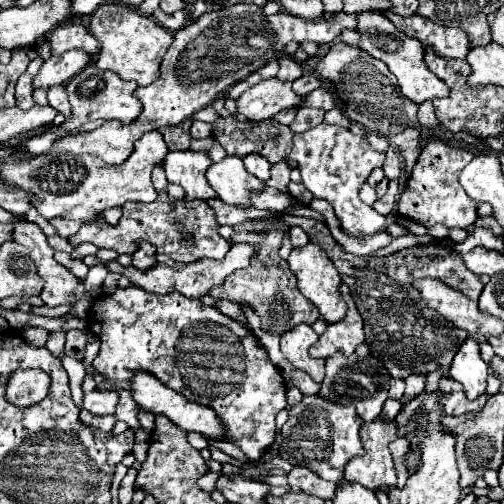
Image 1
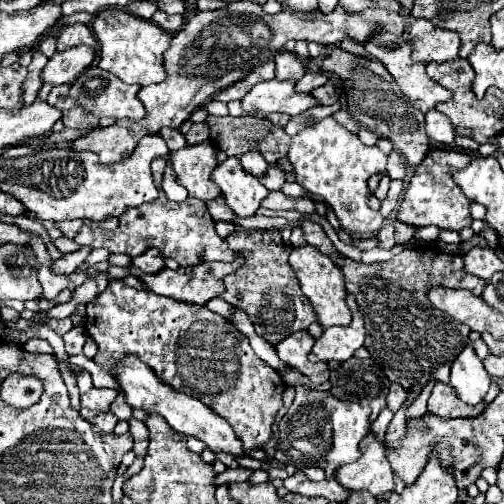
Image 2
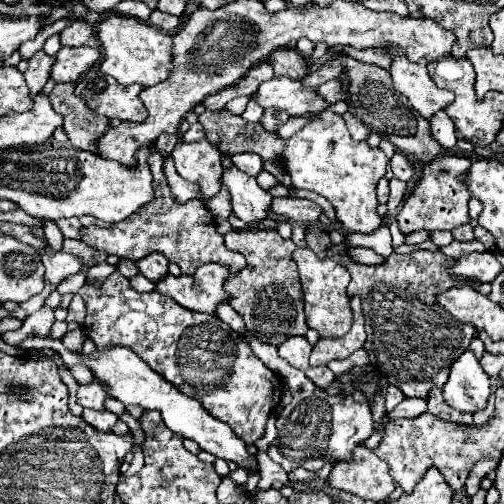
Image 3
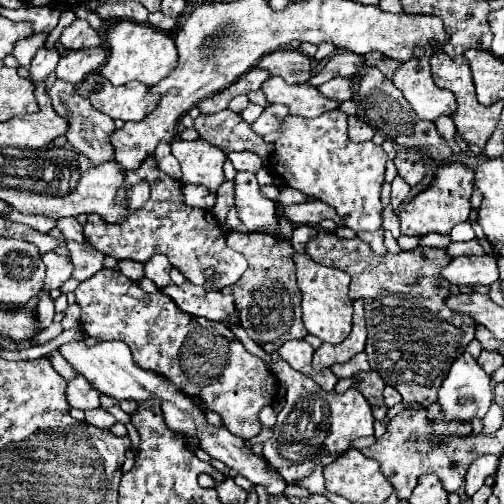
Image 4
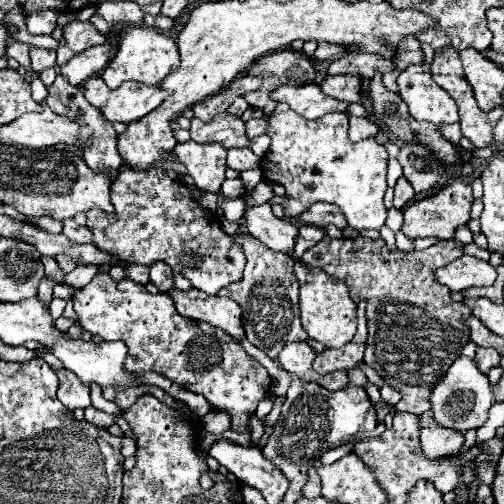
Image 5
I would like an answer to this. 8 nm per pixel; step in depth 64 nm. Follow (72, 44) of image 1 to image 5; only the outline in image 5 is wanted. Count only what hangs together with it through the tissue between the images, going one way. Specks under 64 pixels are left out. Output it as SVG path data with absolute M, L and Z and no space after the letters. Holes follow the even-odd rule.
M74 20L68 26L64 26L64 42L74 54L78 54L96 44L104 44L106 38L88 20L86 22Z

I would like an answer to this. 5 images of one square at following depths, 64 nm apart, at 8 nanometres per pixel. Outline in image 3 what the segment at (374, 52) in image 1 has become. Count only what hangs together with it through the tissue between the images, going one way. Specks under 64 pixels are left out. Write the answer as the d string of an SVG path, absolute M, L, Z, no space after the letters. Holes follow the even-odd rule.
M386 50L386 54L392 58L390 76L394 80L394 88L402 92L424 118L432 118L454 100L450 90L442 90L432 82L426 64L412 64L406 56L398 56L390 50Z

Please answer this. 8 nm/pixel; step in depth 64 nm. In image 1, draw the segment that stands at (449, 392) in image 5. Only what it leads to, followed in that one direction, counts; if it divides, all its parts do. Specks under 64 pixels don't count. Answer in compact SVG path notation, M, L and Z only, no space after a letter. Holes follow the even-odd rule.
M468 336L452 360L450 378L458 380L464 386L468 400L474 400L486 392L488 370L490 370L490 366L480 356L478 340Z

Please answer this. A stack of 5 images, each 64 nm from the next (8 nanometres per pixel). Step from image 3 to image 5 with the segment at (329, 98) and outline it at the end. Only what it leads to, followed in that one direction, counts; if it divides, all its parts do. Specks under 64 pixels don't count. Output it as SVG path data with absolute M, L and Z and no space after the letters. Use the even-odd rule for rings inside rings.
M330 76L320 84L322 92L330 98L344 100L344 102L358 102L360 100L360 76Z

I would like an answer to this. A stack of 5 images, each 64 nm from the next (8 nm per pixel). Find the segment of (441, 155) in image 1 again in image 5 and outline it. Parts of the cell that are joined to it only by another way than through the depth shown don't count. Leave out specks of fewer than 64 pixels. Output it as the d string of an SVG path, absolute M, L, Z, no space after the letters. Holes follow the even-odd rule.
M452 178L442 190L438 190L436 194L416 200L412 202L412 206L408 206L406 210L402 210L404 214L404 224L402 224L402 232L408 238L426 238L426 236L436 236L436 238L452 238L454 230L460 224L468 224L470 220L470 206L472 206L474 198L472 198L472 186L468 178Z

